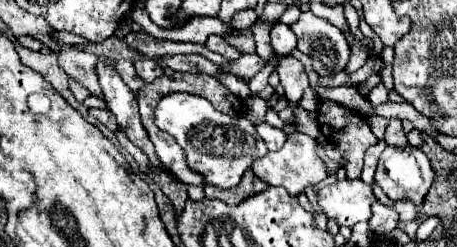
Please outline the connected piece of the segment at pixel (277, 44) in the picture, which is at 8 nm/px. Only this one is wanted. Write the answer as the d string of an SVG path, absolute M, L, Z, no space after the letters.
M276 25L270 37L272 37L272 49L278 57L288 55L292 49L296 49L296 35L288 25Z

